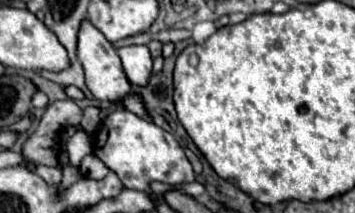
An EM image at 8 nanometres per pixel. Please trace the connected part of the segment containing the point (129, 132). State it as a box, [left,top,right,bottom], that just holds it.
[93,108,195,190]

